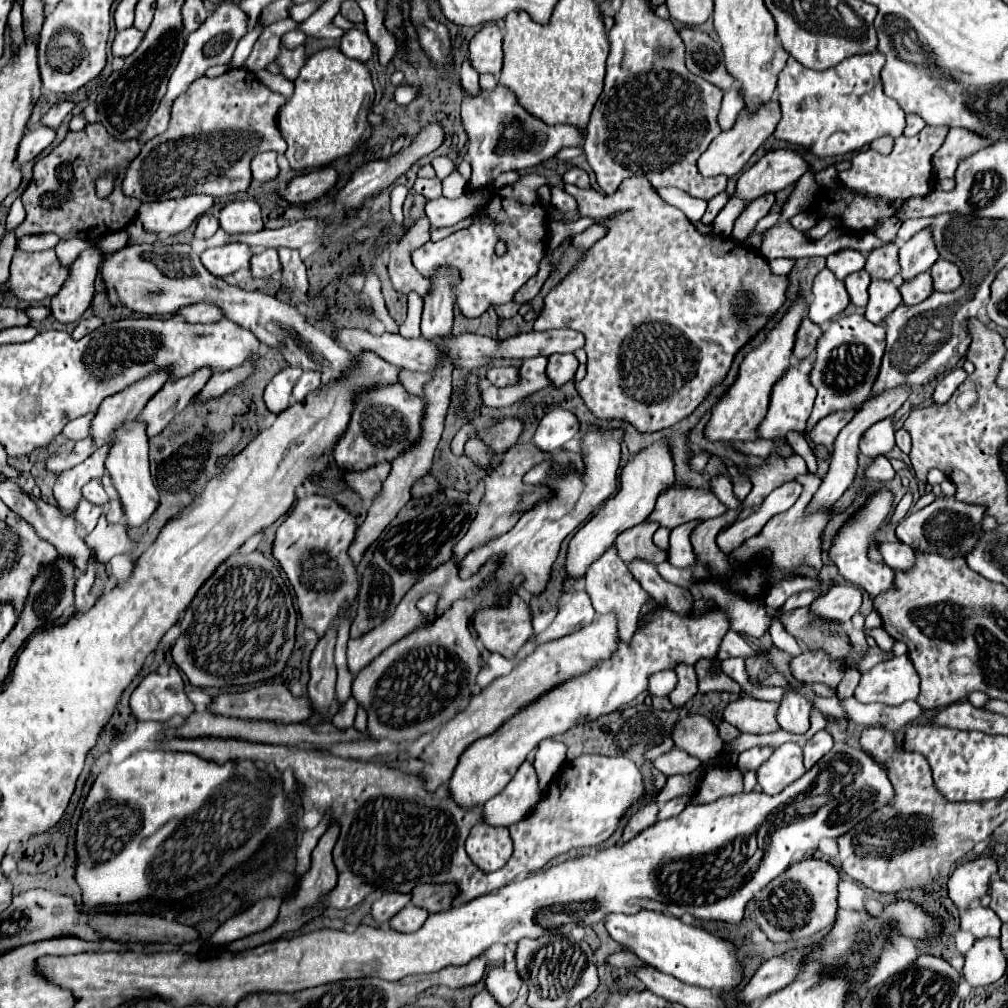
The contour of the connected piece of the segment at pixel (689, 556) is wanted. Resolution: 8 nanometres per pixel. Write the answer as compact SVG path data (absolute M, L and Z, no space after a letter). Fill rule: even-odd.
M697 521L685 523L681 527L675 527L671 531L671 541L669 541L669 563L679 563L679 567L695 567L695 575L697 577L705 577L707 569L697 567L697 559L689 541L689 533L693 531L693 527L697 525Z

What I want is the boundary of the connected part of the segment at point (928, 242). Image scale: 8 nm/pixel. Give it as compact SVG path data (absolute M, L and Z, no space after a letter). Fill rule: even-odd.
M921 229L921 233L911 237L899 249L901 279L911 279L923 271L929 271L937 259L939 259L939 253L933 241L933 233L929 233L929 229Z

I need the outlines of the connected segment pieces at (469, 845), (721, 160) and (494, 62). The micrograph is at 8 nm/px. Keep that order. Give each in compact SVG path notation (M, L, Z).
M477 823L469 839L465 841L465 851L469 859L485 873L501 869L513 851L509 829L507 827L489 827L485 823Z
M769 101L767 105L761 105L755 113L747 113L747 111L741 111L739 113L739 119L737 123L733 125L733 129L729 131L723 131L721 135L717 135L709 149L699 157L697 161L697 167L699 167L699 173L703 177L717 177L717 175L725 175L725 177L733 177L733 175L739 175L745 167L745 163L749 161L749 157L759 149L759 145L775 131L777 127L777 121L779 121L779 105L777 101Z
M485 25L469 45L469 61L473 69L483 75L499 75L501 73L501 31L497 25Z

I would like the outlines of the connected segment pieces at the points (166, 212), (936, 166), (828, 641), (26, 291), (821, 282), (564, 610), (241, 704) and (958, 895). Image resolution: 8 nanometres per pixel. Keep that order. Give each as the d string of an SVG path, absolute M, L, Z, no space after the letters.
M205 193L187 195L181 199L157 201L149 205L141 205L137 217L143 227L153 233L179 233L185 231L197 217L207 213L215 205L215 197Z
M949 129L945 143L941 149L933 155L933 171L939 179L953 179L957 165L969 157L969 153L977 153L977 149L983 149L991 145L989 139L983 139L967 129Z
M799 607L779 615L785 629L797 639L809 645L809 649L825 649L833 659L845 659L849 655L849 639L837 631L837 623L819 621L809 615L807 607Z
M15 247L11 259L11 275L5 289L19 301L35 303L45 297L53 297L61 291L61 285L69 279L69 265L63 265L55 255L55 249L27 253Z
M823 269L813 283L813 301L809 305L809 319L817 325L825 325L849 305L845 283L839 281L829 269Z
M577 591L571 595L571 599L567 603L563 603L559 607L559 613L555 617L555 621L539 635L535 635L535 643L545 643L545 641L553 641L563 637L565 633L573 633L577 629L581 629L583 625L587 625L589 621L593 621L595 617L595 609L591 605L591 599L585 591Z
M259 685L251 691L243 693L223 693L213 697L213 701L207 705L207 711L213 715L225 715L225 717L241 717L241 719L267 719L267 721L281 721L281 723L299 723L311 715L309 699L293 697L285 685Z
M979 857L955 869L949 879L949 897L959 911L965 911L973 901L989 891L989 879L995 871L997 863L991 857Z

